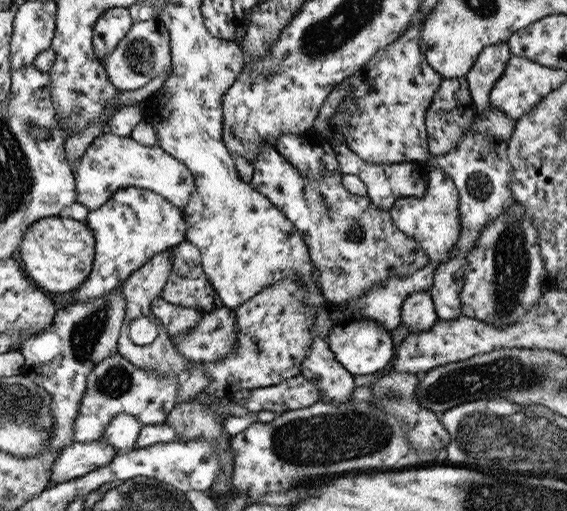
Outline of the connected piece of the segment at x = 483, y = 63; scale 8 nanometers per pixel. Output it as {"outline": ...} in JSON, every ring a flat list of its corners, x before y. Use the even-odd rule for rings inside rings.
{"outline":[[507,42,487,45,475,59,470,71,465,75,470,93,479,115,491,107,489,93,492,86,504,73,507,61,511,58]]}

